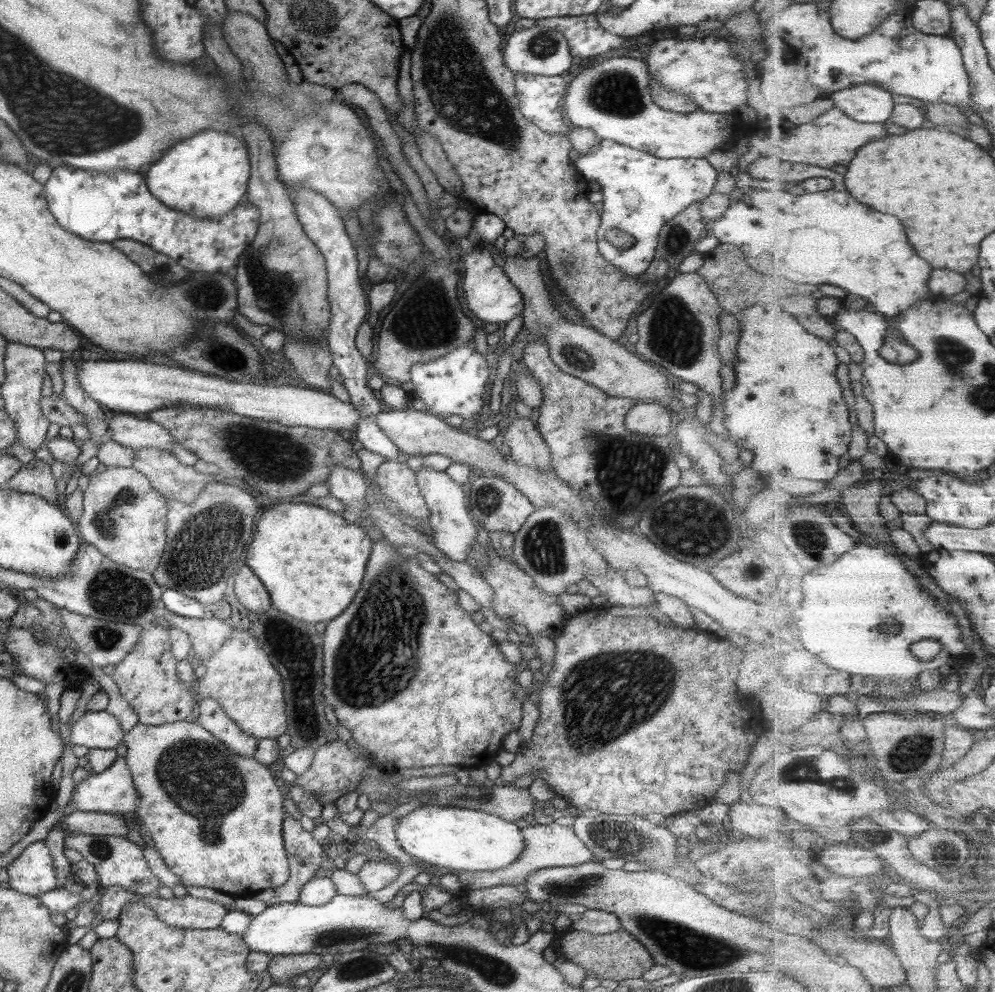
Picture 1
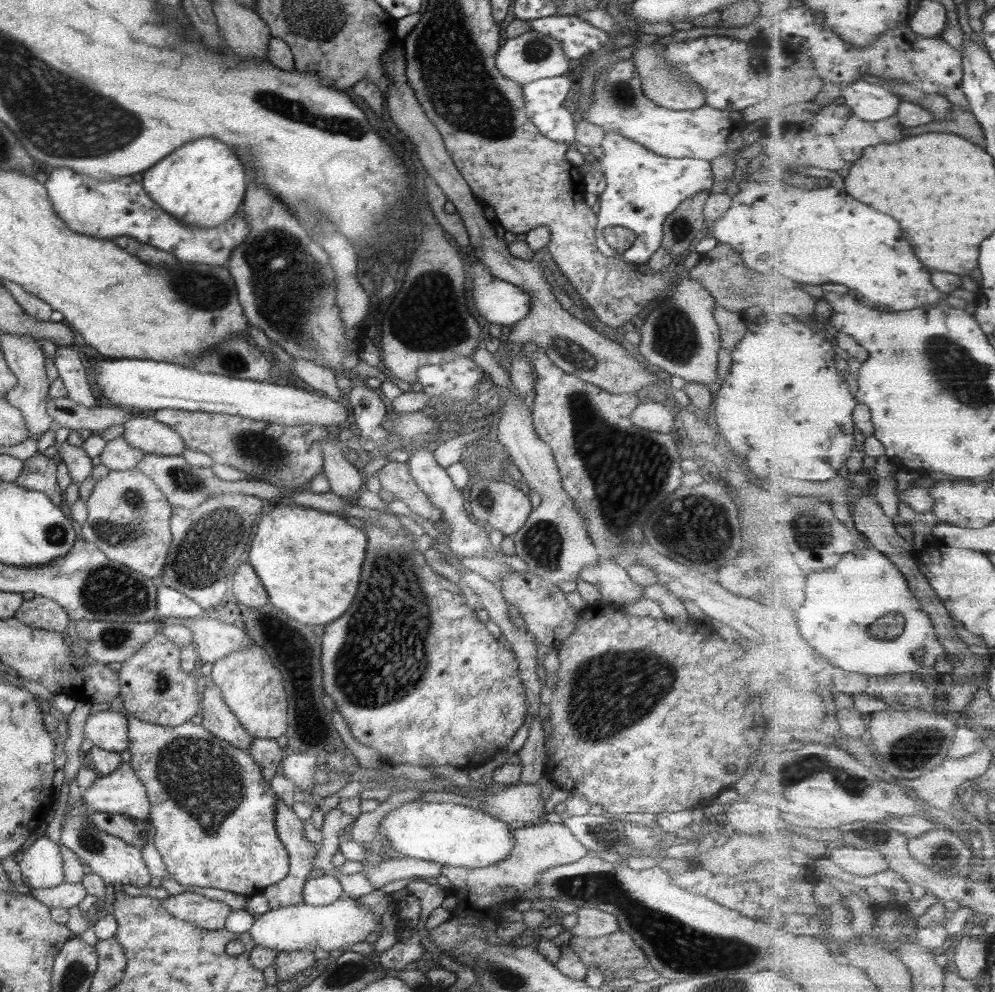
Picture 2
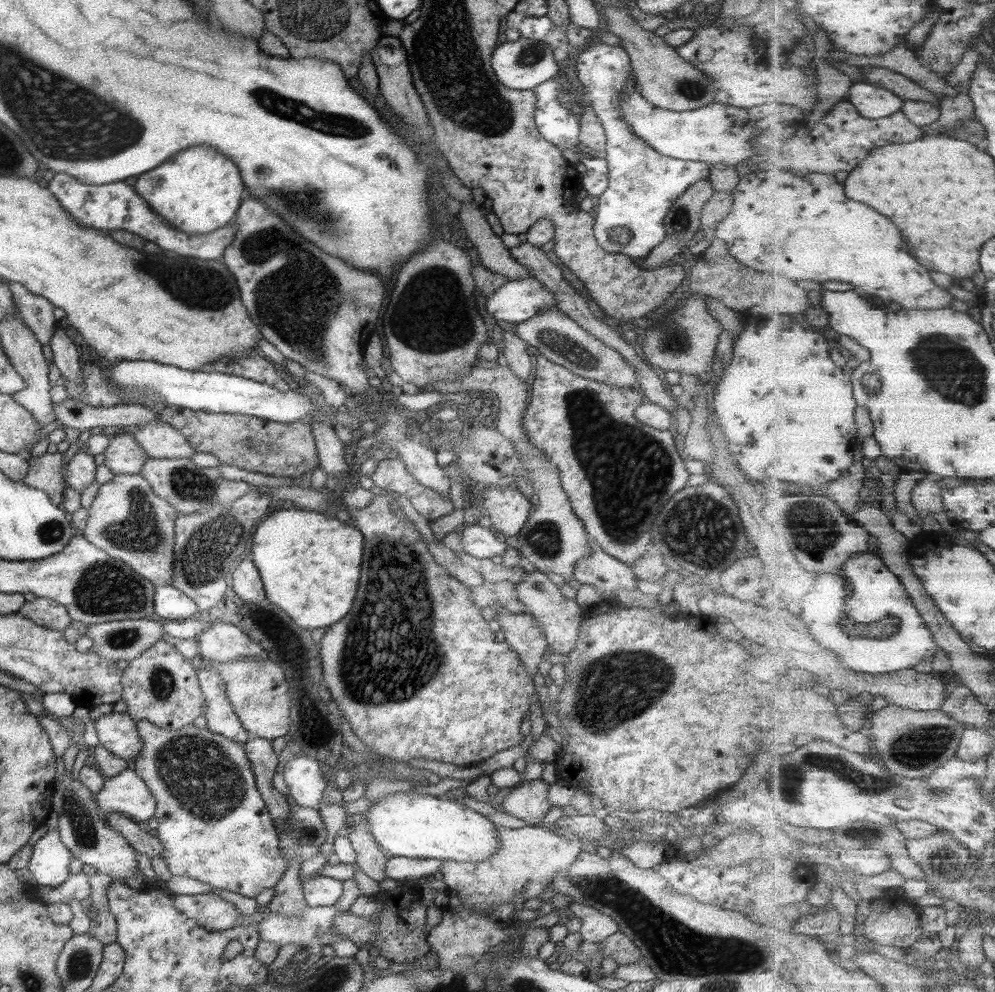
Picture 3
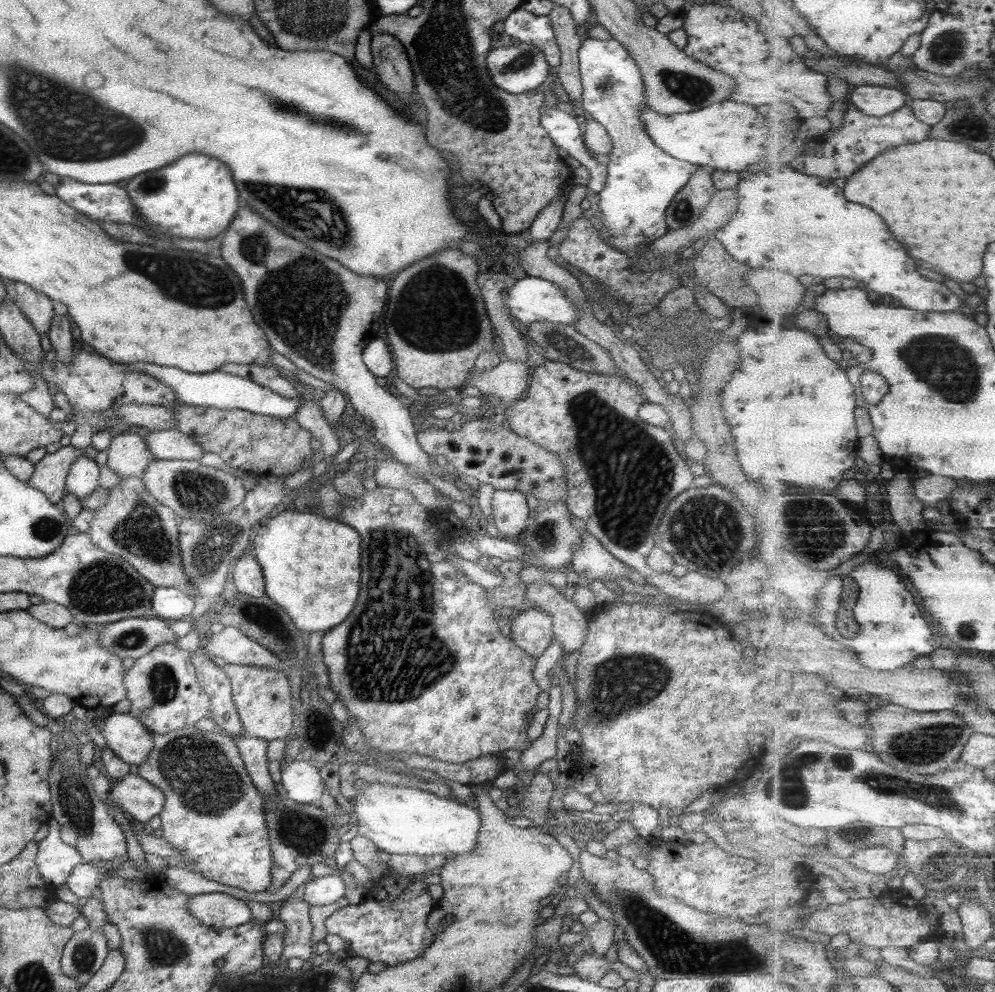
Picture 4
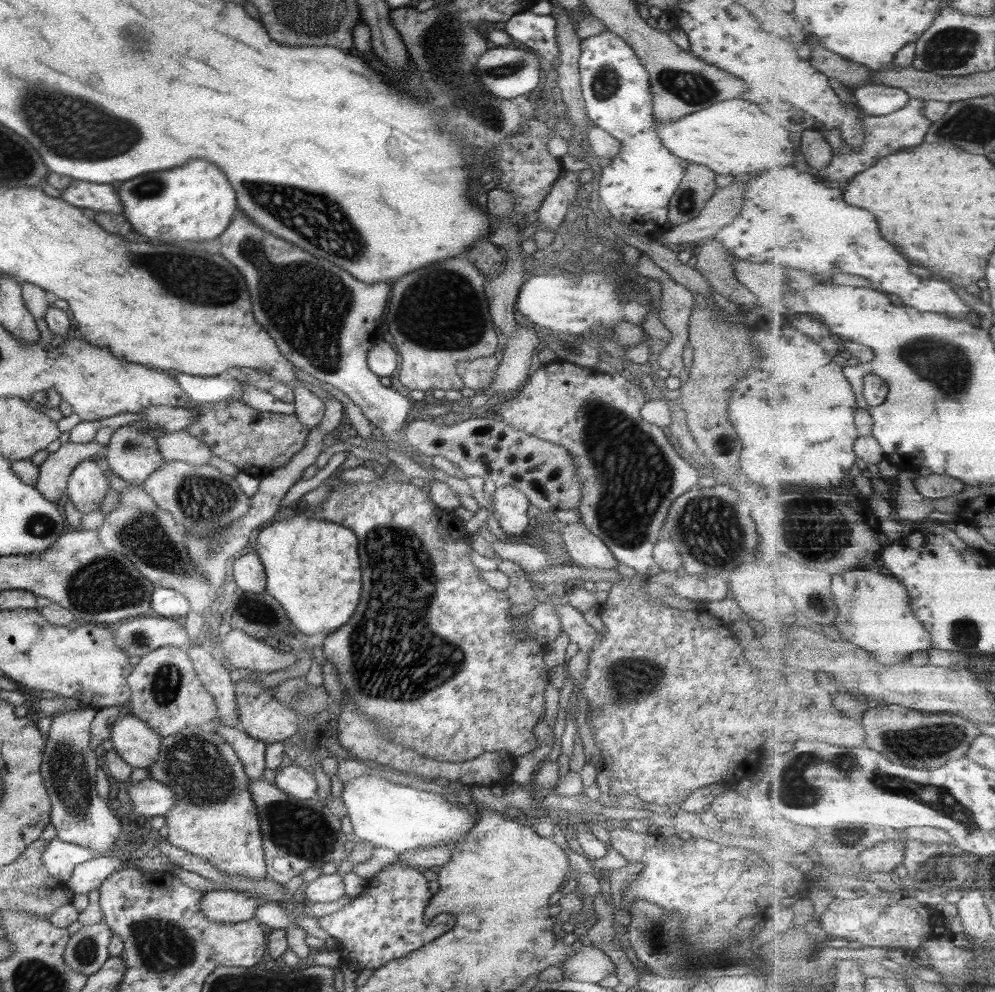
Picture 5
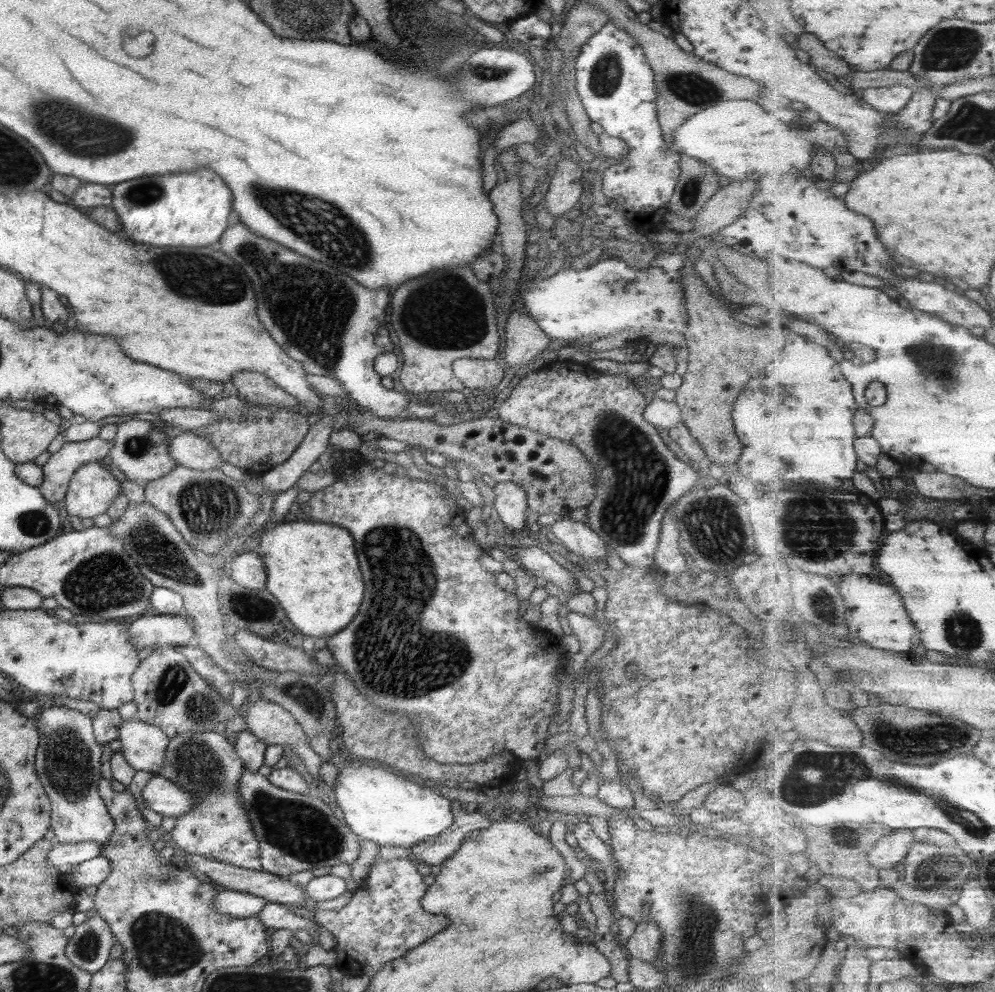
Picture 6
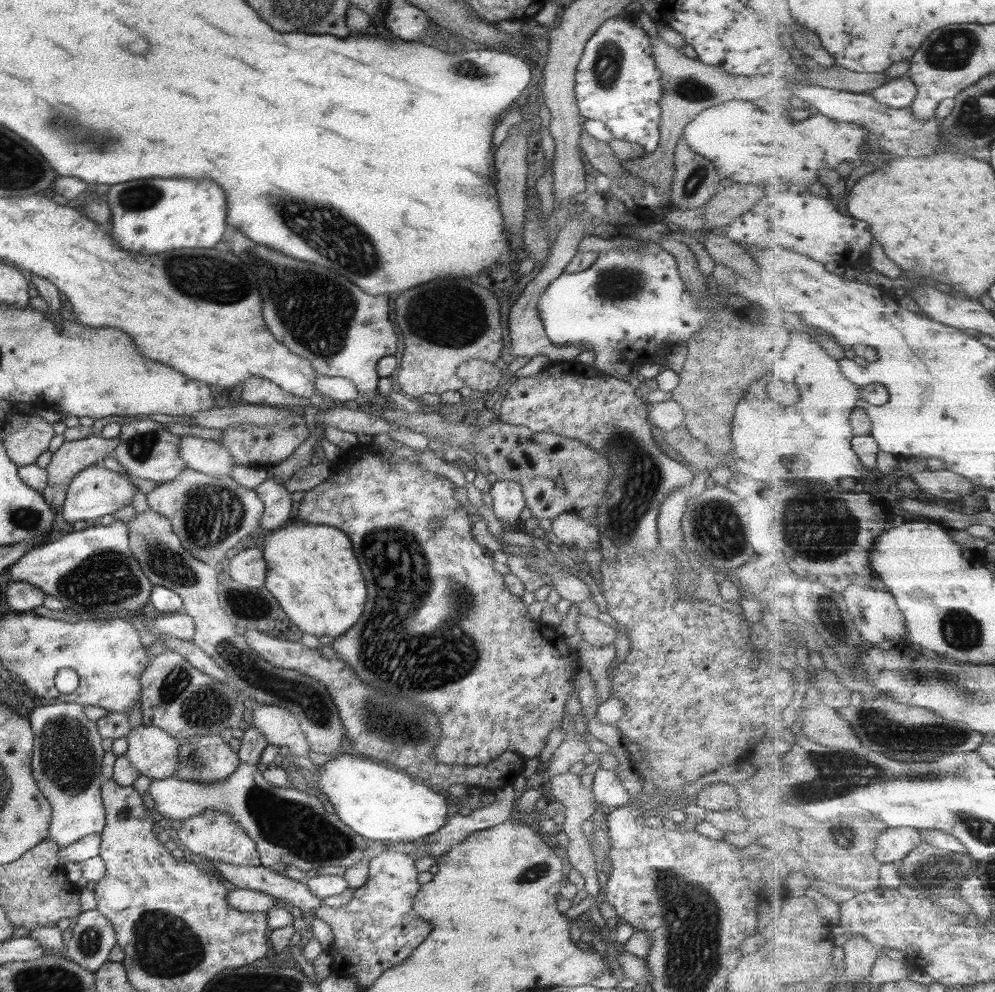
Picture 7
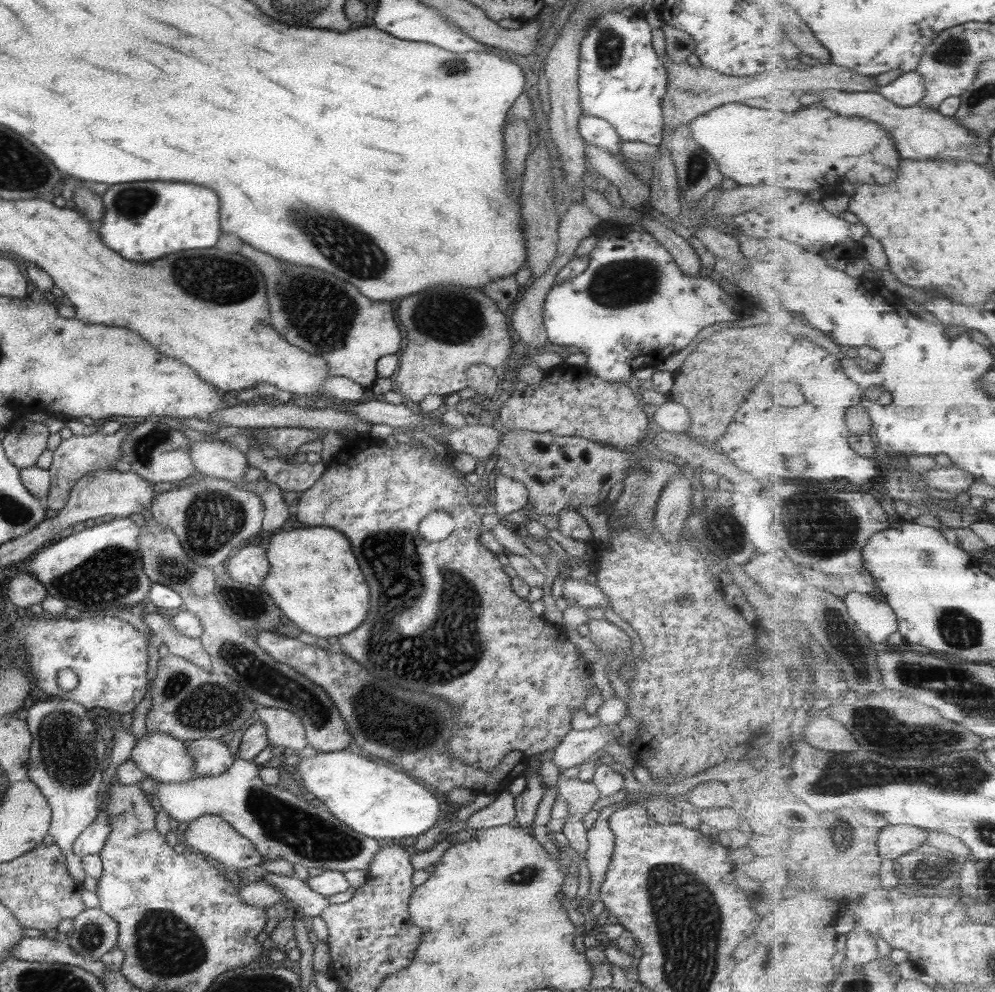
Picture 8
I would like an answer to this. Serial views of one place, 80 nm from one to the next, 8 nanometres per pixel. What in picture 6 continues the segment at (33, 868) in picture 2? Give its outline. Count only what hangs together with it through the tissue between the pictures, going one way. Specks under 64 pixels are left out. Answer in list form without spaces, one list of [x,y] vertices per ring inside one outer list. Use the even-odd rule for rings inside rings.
[[[79,842],[76,844],[57,844],[47,853],[47,862],[61,876],[69,875],[77,864],[97,857],[100,854],[101,845],[95,842]]]

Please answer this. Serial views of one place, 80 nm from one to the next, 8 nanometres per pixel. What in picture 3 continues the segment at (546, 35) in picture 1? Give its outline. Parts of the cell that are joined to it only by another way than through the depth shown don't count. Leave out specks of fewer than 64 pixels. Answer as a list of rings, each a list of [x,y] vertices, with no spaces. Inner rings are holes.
[[[521,38],[517,41],[505,41],[493,49],[490,54],[490,67],[497,80],[511,90],[532,90],[557,72],[551,49],[539,40]]]

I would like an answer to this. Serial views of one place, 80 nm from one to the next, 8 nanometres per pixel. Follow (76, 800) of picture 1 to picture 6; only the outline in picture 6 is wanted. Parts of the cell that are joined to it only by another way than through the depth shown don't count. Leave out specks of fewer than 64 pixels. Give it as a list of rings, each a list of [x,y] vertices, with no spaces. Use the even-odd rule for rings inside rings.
[[[154,775],[147,781],[141,796],[149,810],[171,818],[179,818],[198,802],[198,798],[189,791],[159,775]]]

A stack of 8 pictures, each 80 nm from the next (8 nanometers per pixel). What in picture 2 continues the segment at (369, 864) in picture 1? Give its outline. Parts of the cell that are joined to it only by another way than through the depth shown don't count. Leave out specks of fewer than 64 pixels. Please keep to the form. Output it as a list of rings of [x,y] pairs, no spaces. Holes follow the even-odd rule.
[[[386,857],[381,863],[363,871],[363,876],[374,889],[393,881],[406,878],[431,878],[440,874],[441,866],[437,862],[421,861],[415,858],[402,857],[393,859]]]

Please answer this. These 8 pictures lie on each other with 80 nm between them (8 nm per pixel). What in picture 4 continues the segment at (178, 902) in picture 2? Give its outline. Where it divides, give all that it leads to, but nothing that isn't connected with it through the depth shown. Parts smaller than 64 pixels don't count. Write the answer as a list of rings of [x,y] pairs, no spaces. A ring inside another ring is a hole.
[[[215,892],[194,895],[185,908],[197,921],[216,929],[231,928],[253,920],[245,902]]]

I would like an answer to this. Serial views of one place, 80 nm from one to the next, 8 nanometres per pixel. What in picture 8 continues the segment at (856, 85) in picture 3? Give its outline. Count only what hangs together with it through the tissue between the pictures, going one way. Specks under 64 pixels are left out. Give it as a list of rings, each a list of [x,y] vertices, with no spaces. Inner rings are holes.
[[[917,71],[907,72],[896,78],[893,82],[879,87],[877,90],[897,106],[912,107],[921,104],[927,92],[921,73]]]

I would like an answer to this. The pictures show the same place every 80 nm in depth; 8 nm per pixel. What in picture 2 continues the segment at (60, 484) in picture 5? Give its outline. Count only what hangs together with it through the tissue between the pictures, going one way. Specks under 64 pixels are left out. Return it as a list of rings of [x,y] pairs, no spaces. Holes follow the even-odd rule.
[[[33,455],[23,461],[21,474],[14,480],[14,484],[25,490],[35,490],[47,496],[53,506],[63,505],[63,491],[57,485],[53,457]]]

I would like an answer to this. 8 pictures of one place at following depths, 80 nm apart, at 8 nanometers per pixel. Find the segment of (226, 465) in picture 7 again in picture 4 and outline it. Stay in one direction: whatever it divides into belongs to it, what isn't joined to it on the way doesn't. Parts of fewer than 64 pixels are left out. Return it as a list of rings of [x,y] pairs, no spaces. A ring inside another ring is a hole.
[[[177,429],[151,431],[143,437],[148,449],[157,460],[196,460],[204,450],[189,436]]]

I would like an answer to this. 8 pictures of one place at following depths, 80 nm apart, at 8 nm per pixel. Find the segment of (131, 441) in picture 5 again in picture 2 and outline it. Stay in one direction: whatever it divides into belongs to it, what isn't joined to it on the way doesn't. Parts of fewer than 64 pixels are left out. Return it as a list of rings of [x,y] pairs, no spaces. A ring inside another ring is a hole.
[[[118,437],[106,442],[103,452],[98,456],[100,463],[111,470],[135,469],[144,457],[144,452],[133,448],[125,439]]]

